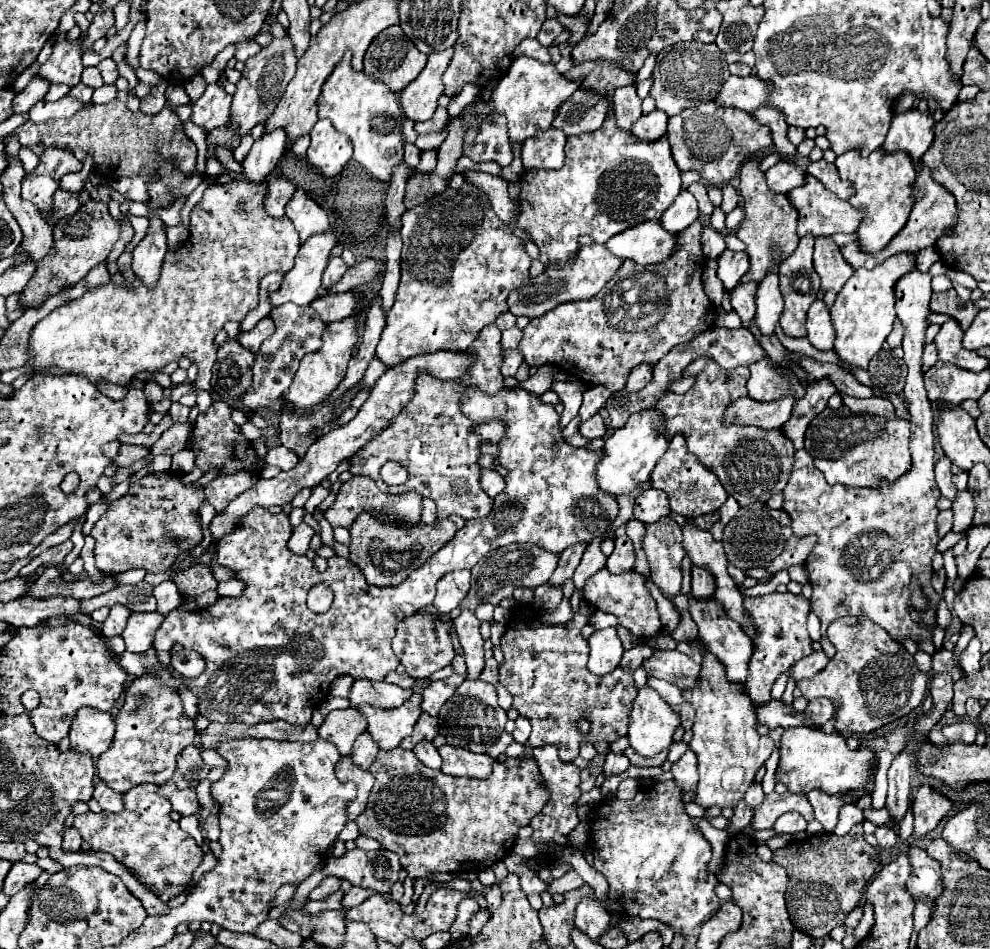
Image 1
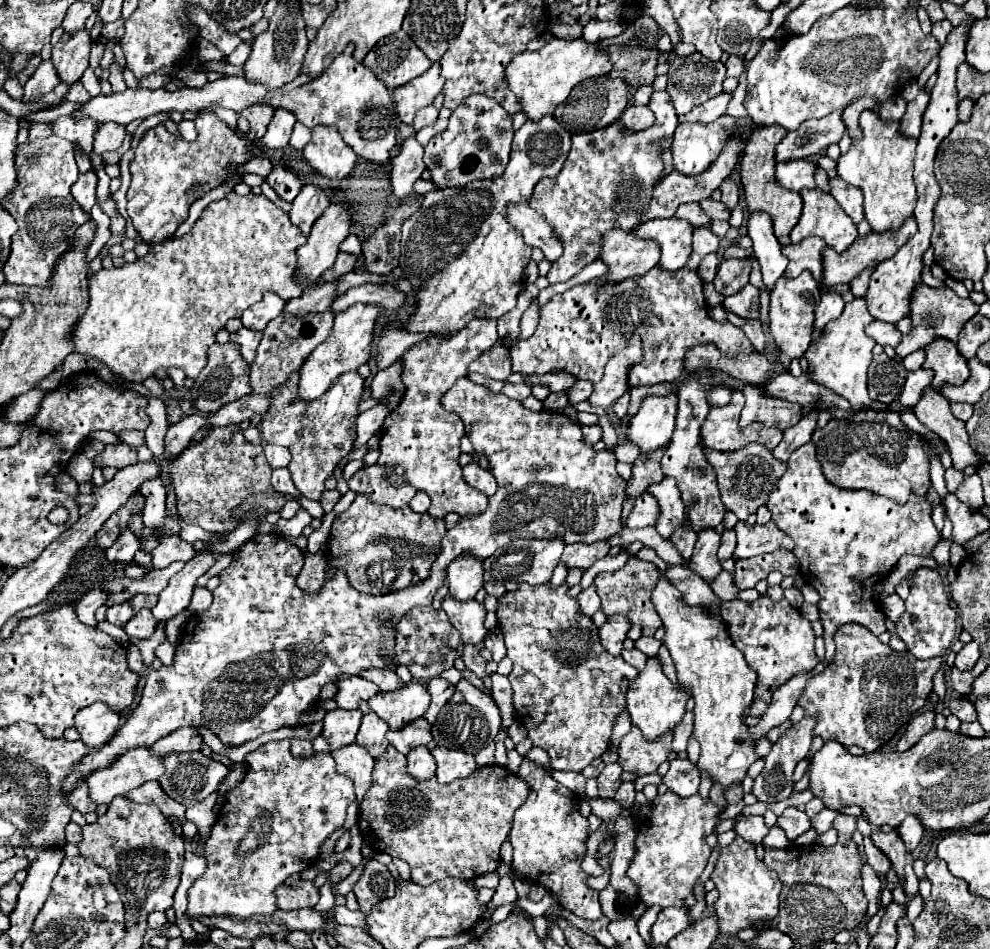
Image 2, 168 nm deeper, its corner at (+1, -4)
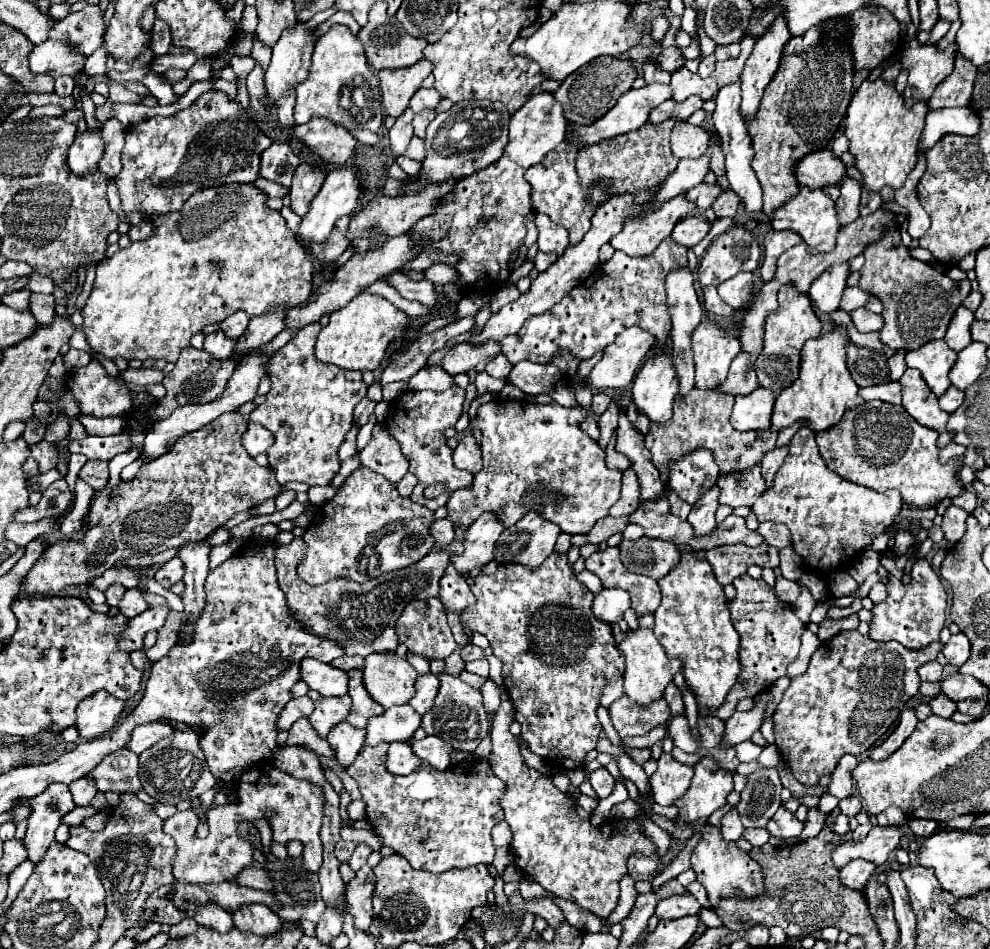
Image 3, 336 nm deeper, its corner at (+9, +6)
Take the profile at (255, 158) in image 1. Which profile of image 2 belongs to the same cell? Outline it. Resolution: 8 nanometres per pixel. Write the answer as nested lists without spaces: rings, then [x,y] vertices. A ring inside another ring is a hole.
[[[278,108],[274,112],[274,118],[268,124],[266,134],[260,138],[262,146],[266,146],[266,148],[286,148],[294,124],[296,124],[294,114],[284,110],[284,108]]]

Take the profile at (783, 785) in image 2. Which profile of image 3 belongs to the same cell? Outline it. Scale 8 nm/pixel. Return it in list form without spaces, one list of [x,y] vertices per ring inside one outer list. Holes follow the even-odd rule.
[[[764,768],[748,776],[742,798],[736,804],[744,828],[764,828],[770,816],[780,808],[780,776],[776,768]]]

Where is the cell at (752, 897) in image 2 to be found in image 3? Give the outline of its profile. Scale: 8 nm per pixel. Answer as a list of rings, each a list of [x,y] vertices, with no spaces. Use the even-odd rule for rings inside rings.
[[[706,824],[700,834],[702,834],[702,840],[698,840],[690,862],[692,862],[692,870],[698,874],[698,882],[708,892],[712,908],[718,906],[720,898],[728,898],[728,896],[752,898],[752,896],[760,896],[764,892],[762,870],[758,868],[758,864],[754,864],[754,860],[748,856],[748,852],[740,850],[736,846],[736,842],[722,840],[720,830],[716,826]]]

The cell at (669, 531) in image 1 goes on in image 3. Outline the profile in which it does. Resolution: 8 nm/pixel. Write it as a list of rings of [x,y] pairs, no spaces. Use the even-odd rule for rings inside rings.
[[[687,551],[680,553],[679,563],[669,574],[658,580],[658,585],[662,590],[662,604],[654,612],[656,616],[654,634],[658,642],[664,646],[668,658],[680,658],[684,662],[684,678],[688,686],[694,690],[698,704],[718,708],[740,674],[740,660],[738,660],[740,636],[734,630],[732,620],[730,620],[728,598],[724,594],[724,586],[718,584],[718,580],[714,578],[714,572],[708,560],[700,560]]]

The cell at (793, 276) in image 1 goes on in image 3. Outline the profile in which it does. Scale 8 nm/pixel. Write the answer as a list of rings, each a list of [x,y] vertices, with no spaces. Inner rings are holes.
[[[790,284],[782,286],[778,292],[778,310],[770,312],[764,322],[764,348],[758,360],[754,362],[754,370],[758,376],[760,388],[782,390],[794,384],[800,372],[800,350],[806,340],[818,338],[822,334],[822,324],[812,310],[812,302],[806,294],[796,292]]]

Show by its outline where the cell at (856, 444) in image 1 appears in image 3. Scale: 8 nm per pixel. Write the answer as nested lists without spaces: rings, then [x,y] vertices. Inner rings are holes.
[[[880,400],[848,410],[834,428],[816,434],[820,456],[838,476],[876,492],[896,488],[902,500],[916,508],[938,506],[944,498],[954,498],[964,492],[964,486],[958,480],[964,458],[960,456],[942,466],[938,462],[936,438],[936,430],[918,424],[900,404],[894,406]]]

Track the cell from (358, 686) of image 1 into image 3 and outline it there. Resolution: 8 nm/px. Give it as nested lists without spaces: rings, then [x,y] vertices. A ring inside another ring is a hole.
[[[314,658],[302,660],[300,680],[306,682],[308,688],[316,690],[320,696],[344,696],[348,692],[346,672]]]

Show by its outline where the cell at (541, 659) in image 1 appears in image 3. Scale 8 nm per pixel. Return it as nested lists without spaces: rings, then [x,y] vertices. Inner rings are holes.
[[[550,554],[548,560],[544,560],[544,564],[540,564],[536,570],[532,568],[526,568],[526,566],[520,566],[520,564],[500,564],[498,570],[494,574],[478,574],[474,584],[472,584],[472,594],[476,596],[476,604],[466,608],[466,612],[460,614],[462,618],[462,626],[468,628],[470,632],[478,632],[478,634],[484,634],[488,640],[490,640],[490,648],[494,652],[494,656],[498,656],[502,660],[502,678],[504,678],[504,684],[506,684],[506,690],[510,694],[510,700],[514,704],[514,710],[516,710],[516,720],[520,722],[522,726],[522,734],[520,738],[526,742],[528,750],[550,760],[556,768],[562,768],[562,770],[574,770],[574,768],[582,768],[584,766],[584,758],[590,750],[596,748],[596,742],[598,742],[598,734],[602,732],[602,726],[596,718],[596,708],[600,704],[600,688],[610,682],[610,680],[616,680],[622,676],[624,672],[624,660],[622,660],[622,652],[616,648],[614,644],[614,638],[612,638],[612,626],[608,626],[604,620],[598,620],[594,614],[592,614],[592,600],[594,600],[594,594],[582,584],[578,582],[576,574],[574,574],[574,568],[572,564],[568,562],[568,556],[566,554]]]

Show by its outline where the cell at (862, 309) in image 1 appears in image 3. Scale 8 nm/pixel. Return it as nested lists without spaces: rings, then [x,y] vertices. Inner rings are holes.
[[[834,326],[832,332],[804,344],[798,380],[782,390],[776,398],[770,426],[772,432],[780,432],[796,422],[804,422],[804,426],[810,426],[810,430],[814,432],[826,432],[826,428],[838,424],[846,410],[864,404],[864,400],[858,396],[858,386],[846,368],[846,344],[848,336],[846,330],[840,326]]]

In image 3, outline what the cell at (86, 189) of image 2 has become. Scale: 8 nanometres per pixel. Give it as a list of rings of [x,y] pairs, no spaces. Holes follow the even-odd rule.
[[[86,128],[82,134],[76,136],[74,144],[68,150],[68,166],[76,174],[86,174],[96,170],[98,160],[104,154],[104,140],[102,130],[90,130]]]

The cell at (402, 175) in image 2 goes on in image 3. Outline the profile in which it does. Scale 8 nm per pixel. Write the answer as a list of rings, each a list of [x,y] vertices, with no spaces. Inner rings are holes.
[[[406,108],[406,112],[402,112],[400,118],[396,118],[396,124],[390,130],[390,146],[394,156],[400,156],[406,152],[410,140],[412,140],[412,118],[414,112],[410,108]]]

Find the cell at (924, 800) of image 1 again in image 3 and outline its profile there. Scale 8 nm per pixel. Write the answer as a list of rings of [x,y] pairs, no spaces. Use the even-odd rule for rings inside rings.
[[[874,826],[868,832],[868,836],[858,840],[858,842],[856,840],[844,840],[838,846],[838,850],[832,852],[832,862],[838,870],[856,858],[862,858],[862,860],[874,862],[876,866],[882,866],[888,860],[890,852],[896,850],[900,836],[902,836],[902,828]]]

